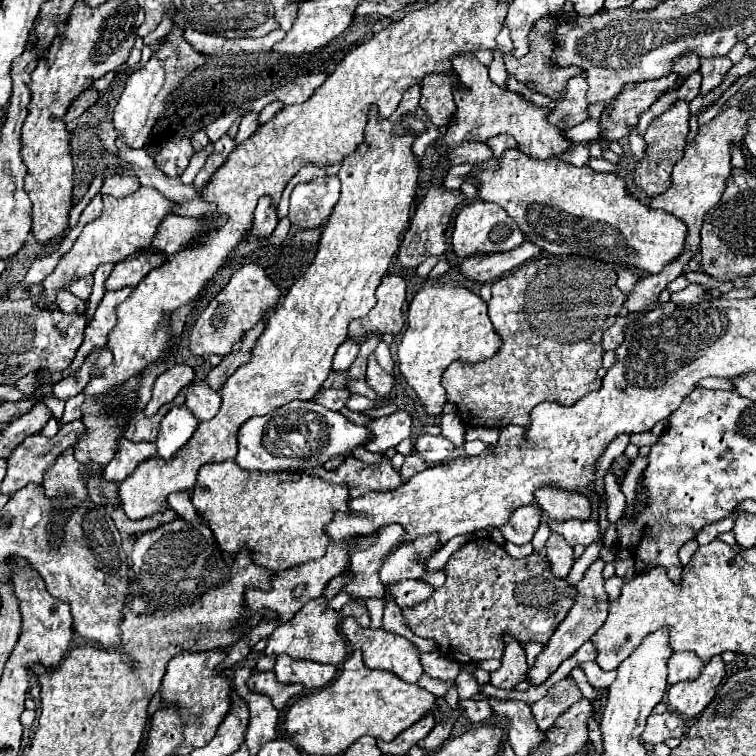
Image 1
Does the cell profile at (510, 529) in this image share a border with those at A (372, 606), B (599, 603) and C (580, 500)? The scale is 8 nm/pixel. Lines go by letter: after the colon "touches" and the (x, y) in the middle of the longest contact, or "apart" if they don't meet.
A: apart
B: apart
C: touches (540, 508)

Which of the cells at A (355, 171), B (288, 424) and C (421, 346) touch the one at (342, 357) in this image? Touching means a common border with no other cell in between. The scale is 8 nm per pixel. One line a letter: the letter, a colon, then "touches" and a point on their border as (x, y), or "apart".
A: touches (335, 354)
B: apart
C: apart

